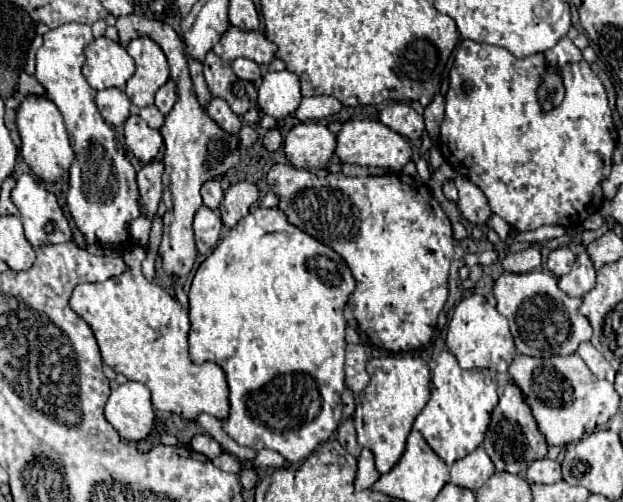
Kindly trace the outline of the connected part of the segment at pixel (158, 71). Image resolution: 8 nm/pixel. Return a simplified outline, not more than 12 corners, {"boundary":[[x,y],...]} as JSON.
{"boundary":[[133,39],[137,71],[125,93],[141,109],[169,81],[169,63],[151,39]]}

